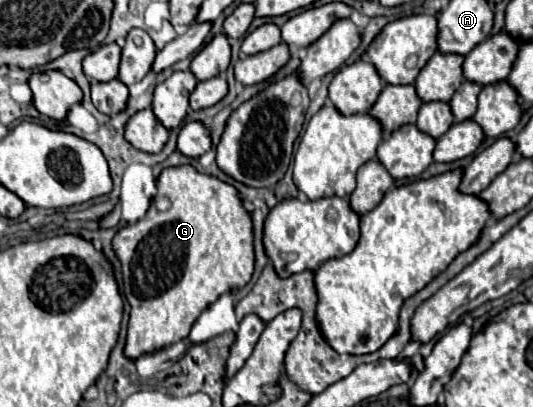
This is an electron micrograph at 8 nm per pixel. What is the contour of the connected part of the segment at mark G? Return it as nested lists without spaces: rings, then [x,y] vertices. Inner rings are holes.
[[[190,164],[164,168],[158,176],[158,194],[146,216],[134,224],[118,230],[112,242],[124,276],[124,296],[130,302],[128,340],[124,354],[132,360],[138,356],[166,348],[178,340],[184,340],[196,322],[196,318],[224,292],[234,292],[246,286],[254,272],[254,226],[250,212],[242,206],[238,190],[222,182],[216,176],[202,174]],[[158,198],[170,200],[170,208],[164,212],[156,206]]]

